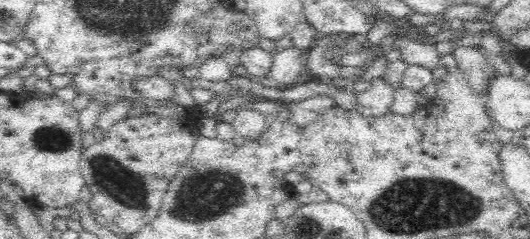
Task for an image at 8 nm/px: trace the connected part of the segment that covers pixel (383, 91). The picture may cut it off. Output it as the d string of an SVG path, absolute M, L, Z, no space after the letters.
M384 77L374 78L357 90L355 109L366 117L380 117L380 115L388 113L392 101L394 101L394 92L394 87Z

